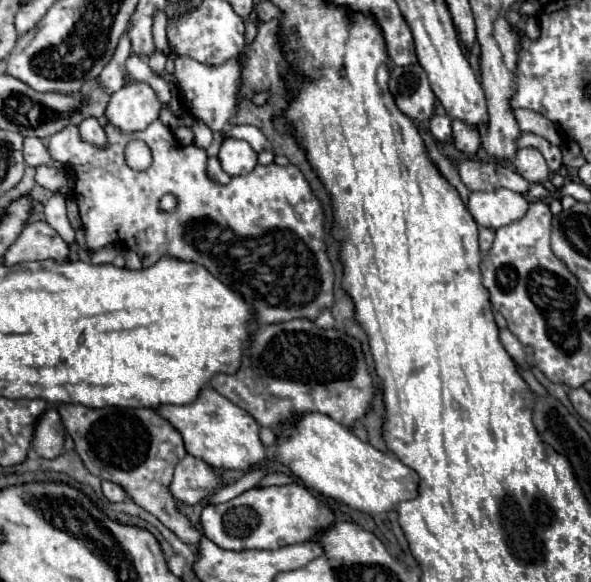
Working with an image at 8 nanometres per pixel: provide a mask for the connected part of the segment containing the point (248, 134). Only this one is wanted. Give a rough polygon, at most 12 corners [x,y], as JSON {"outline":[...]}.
{"outline":[[231,126],[225,138],[247,140],[255,152],[269,148],[255,126]]}

